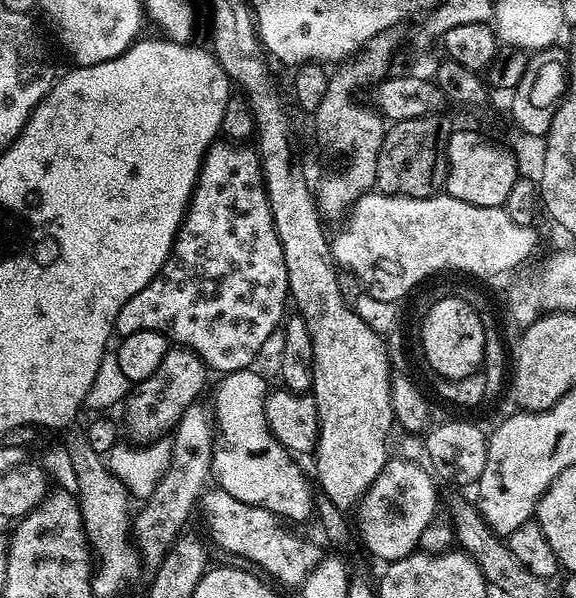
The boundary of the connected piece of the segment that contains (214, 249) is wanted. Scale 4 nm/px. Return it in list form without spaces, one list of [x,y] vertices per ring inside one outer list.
[[[214,142],[207,150],[207,154],[201,160],[201,173],[197,179],[197,189],[193,192],[193,199],[189,202],[189,208],[185,211],[185,221],[177,232],[173,243],[173,249],[169,251],[169,257],[164,266],[159,270],[157,279],[152,280],[135,298],[131,298],[119,310],[115,332],[118,337],[124,338],[131,334],[139,334],[143,330],[152,332],[163,332],[174,345],[186,346],[199,354],[206,368],[217,374],[228,374],[238,372],[250,367],[253,359],[265,348],[265,343],[274,336],[282,325],[283,317],[286,315],[287,301],[290,299],[289,283],[287,282],[287,262],[283,262],[283,246],[279,242],[279,234],[275,234],[275,222],[271,218],[271,206],[267,202],[265,193],[265,179],[261,176],[261,157],[249,146],[238,146],[233,142]]]

